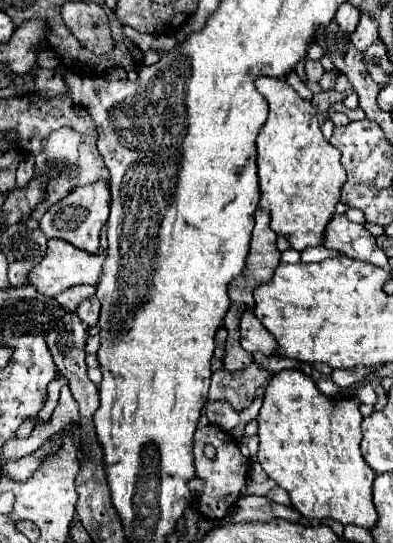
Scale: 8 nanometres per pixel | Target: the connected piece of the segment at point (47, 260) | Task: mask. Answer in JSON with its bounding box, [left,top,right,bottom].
[28,239,106,297]

